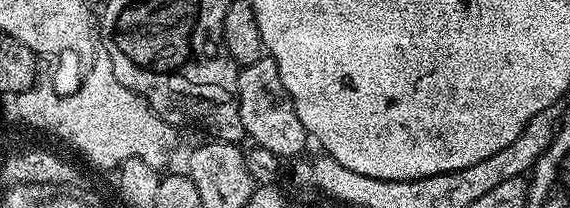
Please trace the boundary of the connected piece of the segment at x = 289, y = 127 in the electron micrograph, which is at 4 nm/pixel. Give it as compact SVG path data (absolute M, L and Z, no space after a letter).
M263 56L255 60L255 64L240 67L237 76L237 111L239 120L243 120L246 135L250 139L253 137L267 153L274 154L277 158L289 158L288 160L300 155L297 153L307 142L303 120L299 120L295 104L287 88L283 88L283 80L273 58Z

